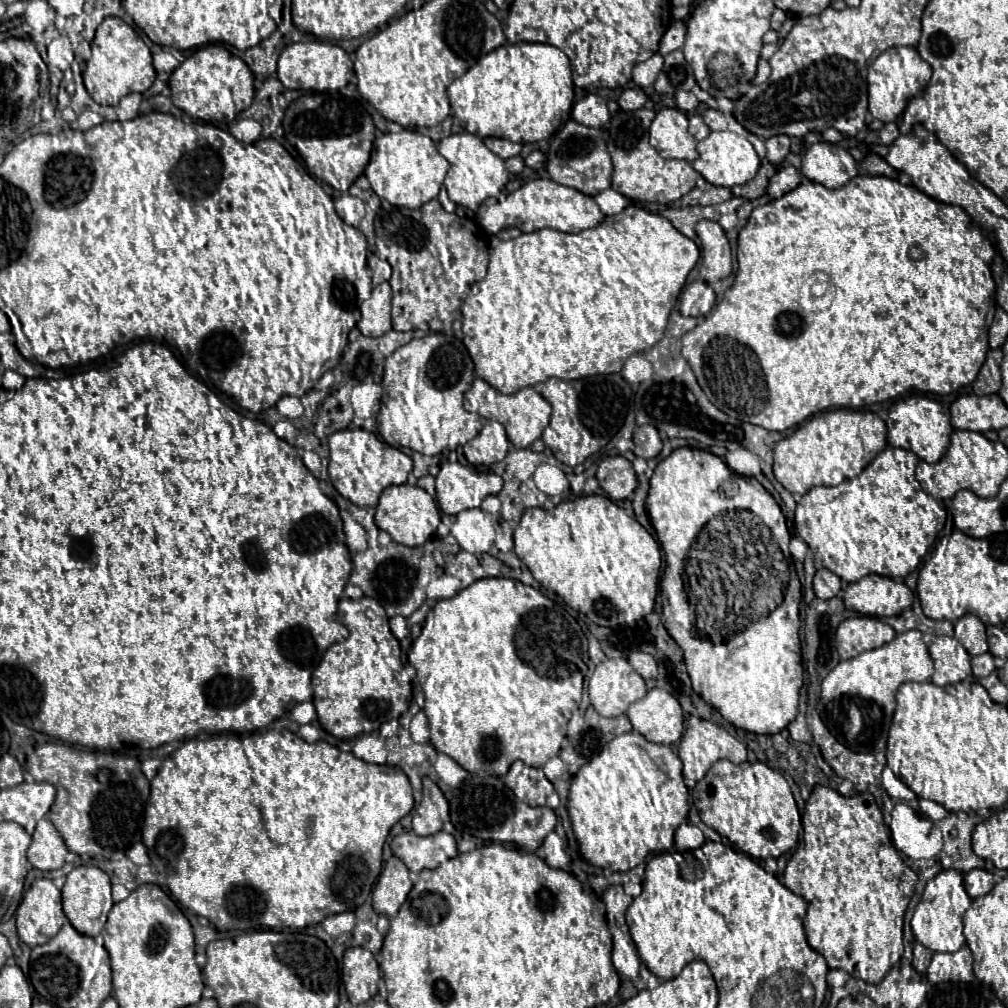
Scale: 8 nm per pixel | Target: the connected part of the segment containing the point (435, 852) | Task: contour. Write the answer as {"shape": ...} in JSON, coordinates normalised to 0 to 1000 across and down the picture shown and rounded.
{"shape":[[[401,826],[389,830],[389,846],[399,852],[399,856],[415,866],[419,862],[433,862],[438,854],[454,848],[452,836],[444,826],[433,826],[427,830],[417,830],[411,826]]]}

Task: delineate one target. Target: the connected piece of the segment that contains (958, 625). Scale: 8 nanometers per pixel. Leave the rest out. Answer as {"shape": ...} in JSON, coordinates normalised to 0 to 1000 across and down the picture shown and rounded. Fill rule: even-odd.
{"shape":[[[956,610],[950,616],[946,616],[946,630],[950,632],[950,636],[954,636],[956,644],[962,650],[972,650],[980,646],[976,620],[970,616],[968,610]]]}

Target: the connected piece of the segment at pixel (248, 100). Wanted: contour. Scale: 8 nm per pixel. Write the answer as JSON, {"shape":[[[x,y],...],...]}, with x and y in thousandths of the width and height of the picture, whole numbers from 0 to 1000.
{"shape":[[[204,45],[173,68],[169,76],[169,88],[171,102],[189,117],[210,123],[219,120],[228,122],[238,110],[250,104],[252,74],[246,64],[238,57],[232,57],[226,49],[218,45]]]}

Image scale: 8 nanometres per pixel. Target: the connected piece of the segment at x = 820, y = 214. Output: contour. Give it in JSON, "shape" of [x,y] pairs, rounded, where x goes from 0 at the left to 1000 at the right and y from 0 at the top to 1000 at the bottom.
{"shape":[[[851,174],[833,188],[821,188],[800,180],[774,197],[752,203],[746,209],[742,223],[732,231],[730,246],[732,267],[726,284],[706,311],[688,324],[688,328],[677,332],[677,354],[687,364],[692,384],[700,390],[702,398],[720,412],[752,422],[760,428],[780,428],[819,406],[853,406],[861,400],[881,398],[899,388],[940,392],[968,376],[980,348],[980,324],[986,316],[986,311],[982,309],[988,303],[988,283],[983,262],[988,249],[978,231],[974,231],[974,227],[954,205],[927,199],[909,186],[899,186],[889,178],[879,176]]]}

